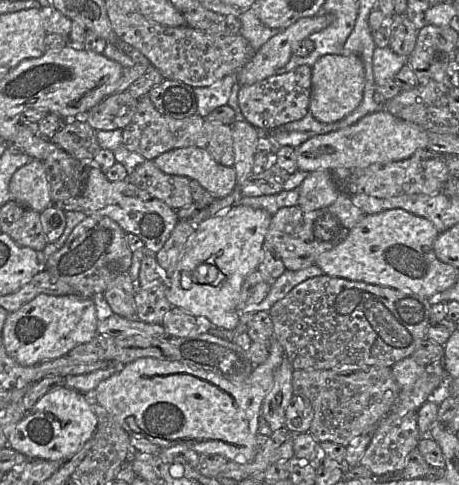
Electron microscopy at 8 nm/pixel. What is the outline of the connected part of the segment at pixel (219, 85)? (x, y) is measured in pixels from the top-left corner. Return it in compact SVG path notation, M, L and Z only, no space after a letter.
M232 73L216 81L210 86L195 87L197 113L206 117L216 108L226 105L232 87L238 80L238 73Z

